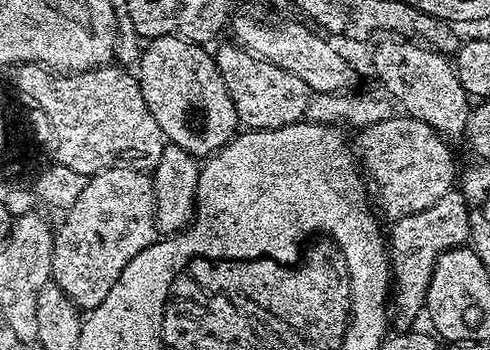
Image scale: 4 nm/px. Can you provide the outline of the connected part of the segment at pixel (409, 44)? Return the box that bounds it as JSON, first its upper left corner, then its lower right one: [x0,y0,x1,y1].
[374,38,472,137]

